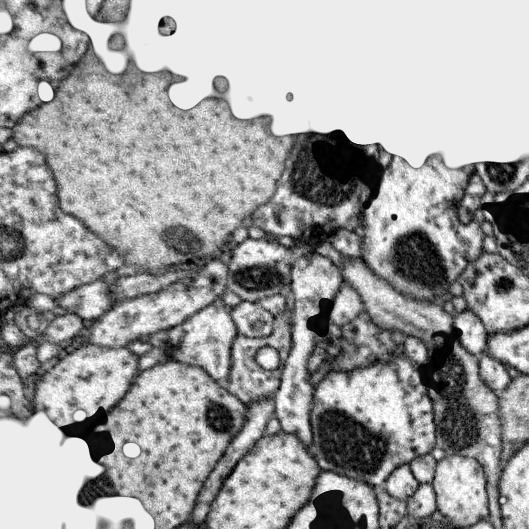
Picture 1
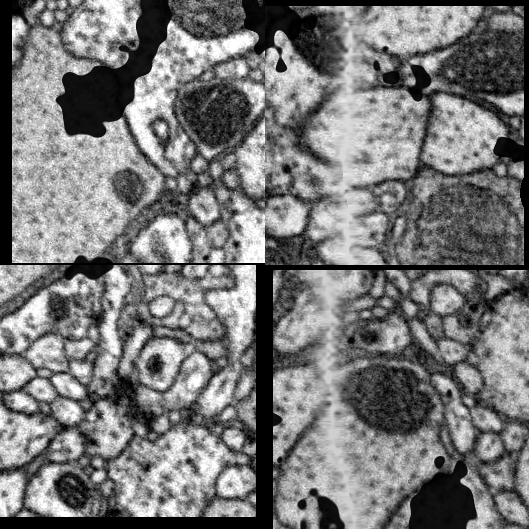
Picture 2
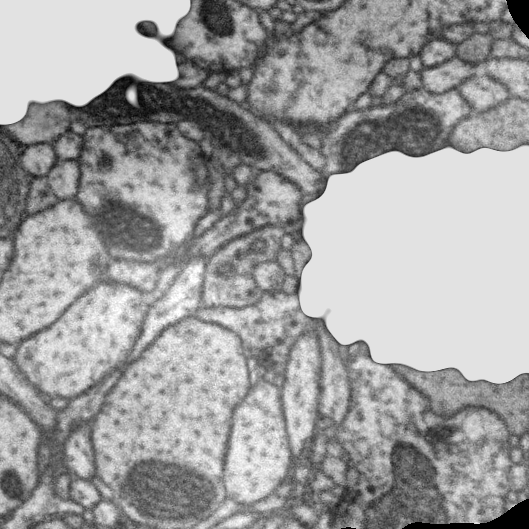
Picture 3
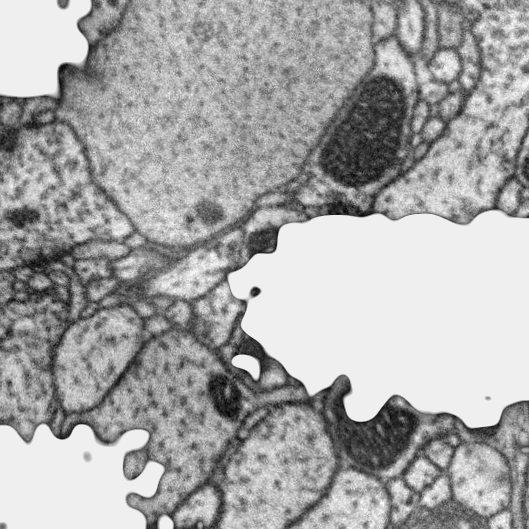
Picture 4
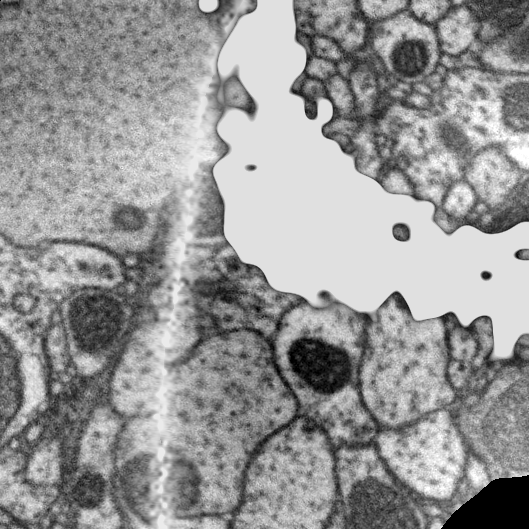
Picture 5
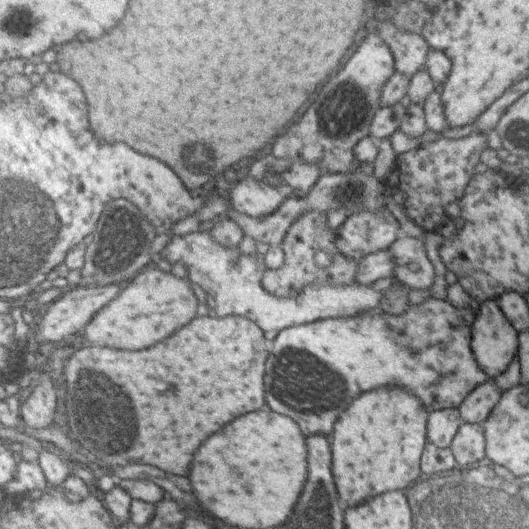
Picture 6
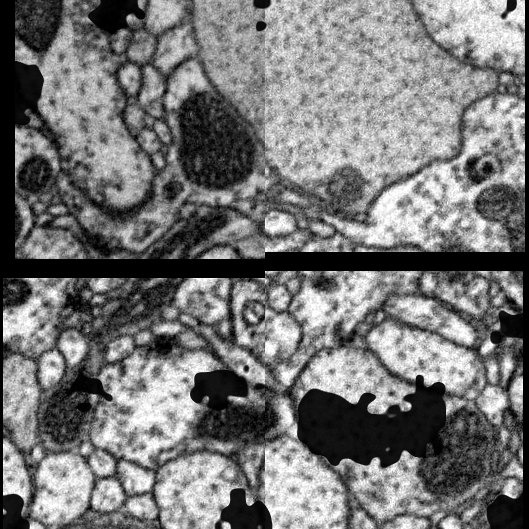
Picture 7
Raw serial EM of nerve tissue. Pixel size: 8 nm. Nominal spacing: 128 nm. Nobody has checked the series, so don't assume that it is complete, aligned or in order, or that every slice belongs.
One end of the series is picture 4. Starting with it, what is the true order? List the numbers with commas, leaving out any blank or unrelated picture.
4, 1, 3, 7, 6, 2, 5

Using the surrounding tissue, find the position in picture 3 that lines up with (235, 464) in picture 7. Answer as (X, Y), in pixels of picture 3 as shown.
(109, 271)

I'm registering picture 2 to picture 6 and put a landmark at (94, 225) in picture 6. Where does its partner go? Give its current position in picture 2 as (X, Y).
(201, 81)

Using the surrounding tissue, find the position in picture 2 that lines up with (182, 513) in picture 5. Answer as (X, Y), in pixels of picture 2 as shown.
(433, 405)

